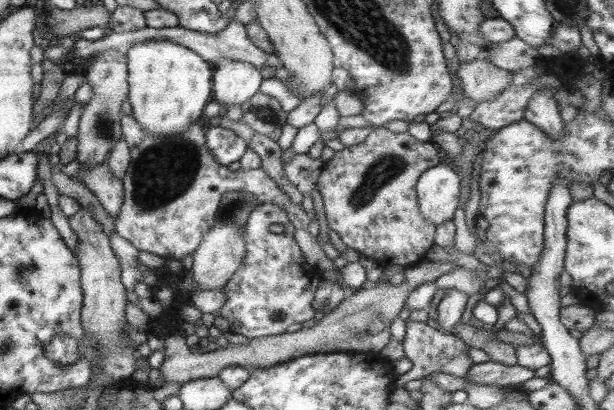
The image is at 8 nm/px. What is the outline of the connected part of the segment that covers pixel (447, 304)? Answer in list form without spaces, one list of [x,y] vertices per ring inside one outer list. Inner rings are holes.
[[[443,289],[443,296],[436,305],[437,325],[441,333],[450,333],[451,327],[468,312],[469,298],[455,289]]]

